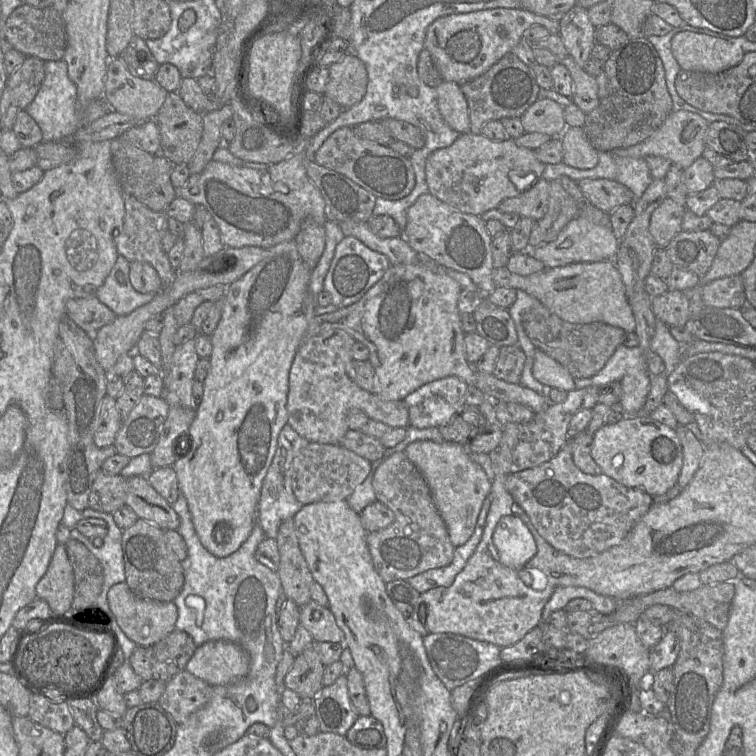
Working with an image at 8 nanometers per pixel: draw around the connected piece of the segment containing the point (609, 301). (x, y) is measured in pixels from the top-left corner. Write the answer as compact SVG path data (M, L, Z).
M613 261L579 262L545 268L527 276L512 273L506 266L494 268L492 279L496 287L520 289L538 299L552 313L573 324L601 322L635 332L636 324L626 297L625 286Z

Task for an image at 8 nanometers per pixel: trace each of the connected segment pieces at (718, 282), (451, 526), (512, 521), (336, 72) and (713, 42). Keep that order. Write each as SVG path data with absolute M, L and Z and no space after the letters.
M740 275L716 279L701 289L704 306L742 309L747 304L743 281Z
M418 440L409 444L405 453L424 476L452 544L455 547L463 545L474 532L483 501L491 491L492 481L483 468L471 459L467 447L462 444Z
M517 515L502 517L493 533L499 561L507 567L521 569L537 552L536 543Z
M349 52L329 66L329 80L322 95L332 99L342 109L348 109L363 99L367 83L365 64L353 52Z
M690 31L676 34L671 50L682 70L704 73L726 71L738 65L745 54L736 44Z

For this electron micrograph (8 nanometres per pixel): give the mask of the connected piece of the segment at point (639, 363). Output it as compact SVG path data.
M619 345L606 365L596 375L590 378L576 378L575 387L581 389L587 386L604 387L612 382L621 381L626 374L646 371L646 360L642 349Z

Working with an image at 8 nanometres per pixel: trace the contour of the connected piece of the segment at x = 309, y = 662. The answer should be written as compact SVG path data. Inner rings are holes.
M310 645L295 656L294 663L284 678L284 687L293 690L302 699L315 698L323 687L325 667L316 649Z

